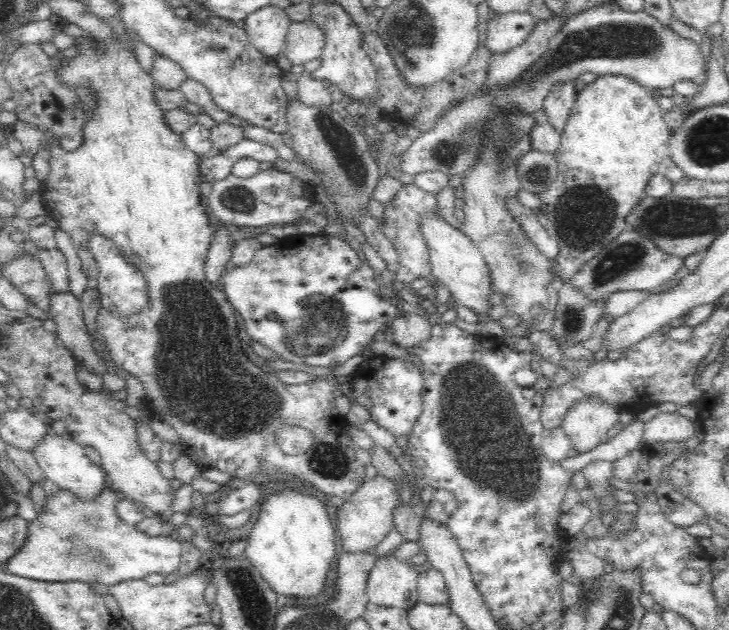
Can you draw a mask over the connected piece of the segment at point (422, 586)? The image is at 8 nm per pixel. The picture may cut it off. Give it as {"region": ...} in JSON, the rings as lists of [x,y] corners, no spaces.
{"region":[[[424,566],[422,572],[418,572],[417,591],[420,602],[430,606],[450,606],[451,594],[444,573],[435,566]]]}

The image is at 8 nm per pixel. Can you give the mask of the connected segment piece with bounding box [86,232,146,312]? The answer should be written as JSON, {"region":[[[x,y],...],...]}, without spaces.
{"region":[[[95,232],[86,234],[86,245],[99,268],[97,290],[101,297],[101,304],[119,312],[130,312],[142,306],[146,302],[146,283],[136,269],[132,269],[128,263],[124,262],[124,257],[120,255],[116,245],[109,238]]]}

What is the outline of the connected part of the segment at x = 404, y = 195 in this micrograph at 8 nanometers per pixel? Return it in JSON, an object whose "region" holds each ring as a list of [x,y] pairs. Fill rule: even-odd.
{"region":[[[414,183],[403,185],[396,196],[389,203],[384,204],[384,218],[381,229],[385,237],[392,243],[398,255],[398,268],[395,272],[396,282],[410,284],[418,278],[434,277],[431,269],[431,262],[428,254],[428,247],[422,239],[422,233],[418,229],[416,218],[424,212],[437,206],[435,196],[426,193],[418,188]]]}

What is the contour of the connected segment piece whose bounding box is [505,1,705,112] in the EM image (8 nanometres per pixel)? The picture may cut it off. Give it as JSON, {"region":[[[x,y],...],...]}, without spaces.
{"region":[[[616,1],[573,16],[569,23],[550,42],[544,58],[523,76],[523,81],[509,92],[507,104],[517,102],[530,112],[542,107],[542,100],[550,90],[550,84],[564,76],[580,76],[584,72],[597,75],[612,74],[626,77],[645,89],[670,88],[676,82],[704,80],[705,59],[700,46],[680,36],[678,32],[653,14],[646,11],[626,12]]]}

